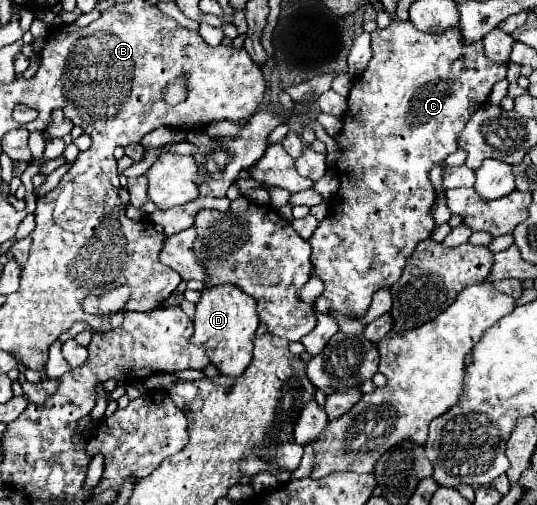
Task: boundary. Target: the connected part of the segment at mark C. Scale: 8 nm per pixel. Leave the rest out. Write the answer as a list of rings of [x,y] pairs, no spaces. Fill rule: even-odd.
[[[397,19],[389,27],[375,29],[371,33],[371,47],[373,47],[373,57],[371,57],[369,65],[367,65],[367,69],[353,81],[353,89],[349,93],[349,111],[343,115],[343,119],[345,119],[343,121],[343,131],[335,139],[339,143],[339,147],[341,147],[341,157],[337,161],[337,173],[339,173],[339,179],[341,179],[341,189],[337,191],[337,195],[331,201],[329,215],[319,223],[313,237],[309,239],[311,249],[313,249],[311,261],[315,265],[317,275],[325,283],[325,291],[317,297],[317,313],[327,315],[329,311],[335,311],[335,313],[345,315],[345,317],[355,317],[357,321],[365,319],[367,309],[371,305],[371,297],[373,297],[373,293],[377,289],[381,289],[385,285],[393,285],[395,281],[399,281],[401,271],[403,271],[403,267],[407,263],[407,257],[413,253],[417,243],[431,237],[431,231],[435,229],[435,219],[431,215],[431,205],[435,201],[435,189],[433,189],[433,185],[429,181],[429,169],[435,163],[445,161],[447,155],[457,151],[457,135],[463,131],[463,127],[469,121],[471,113],[475,109],[479,109],[489,99],[493,85],[499,79],[505,79],[505,75],[507,75],[507,65],[505,63],[497,65],[497,63],[491,63],[491,59],[485,57],[481,41],[479,43],[463,43],[463,35],[461,35],[461,29],[457,25],[451,27],[451,31],[423,33],[423,31],[417,31],[417,27],[411,21],[399,21]]]

